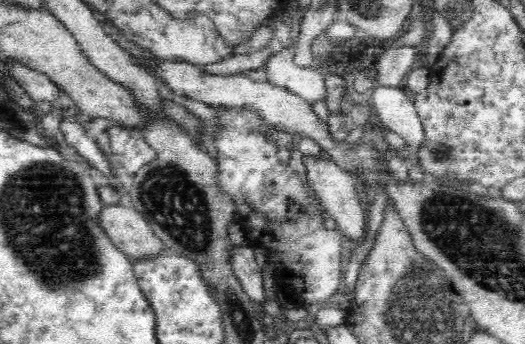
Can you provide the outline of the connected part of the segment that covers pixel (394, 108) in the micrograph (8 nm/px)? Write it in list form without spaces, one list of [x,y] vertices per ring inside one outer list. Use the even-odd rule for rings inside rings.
[[[377,87],[367,95],[381,126],[402,136],[406,145],[423,144],[424,128],[414,102],[398,87]]]

